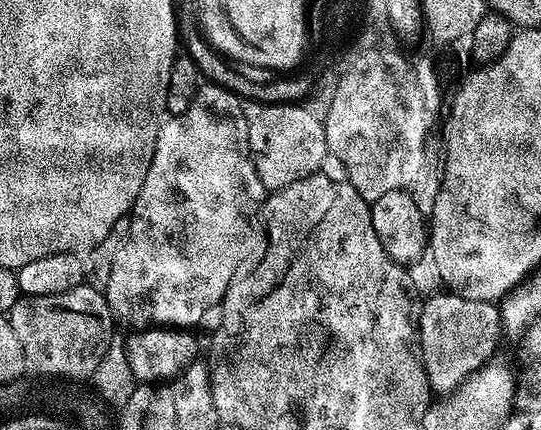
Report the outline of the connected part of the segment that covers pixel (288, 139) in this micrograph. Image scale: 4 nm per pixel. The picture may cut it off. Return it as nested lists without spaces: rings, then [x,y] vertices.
[[[261,104],[254,110],[248,115],[249,155],[266,191],[282,190],[320,171],[323,156],[330,152],[325,124],[318,115],[316,118],[305,104]]]

